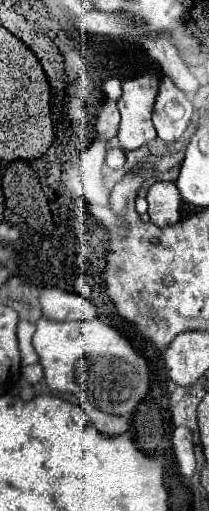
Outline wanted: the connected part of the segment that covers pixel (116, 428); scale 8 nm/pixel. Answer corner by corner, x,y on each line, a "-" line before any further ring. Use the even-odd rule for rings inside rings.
84,402
82,404
82,410
88,414
90,422
98,428
100,434
104,436
120,436
124,432
128,432
128,424
122,416
114,416
114,414
106,414
106,412
100,412
98,408
94,408
92,404

